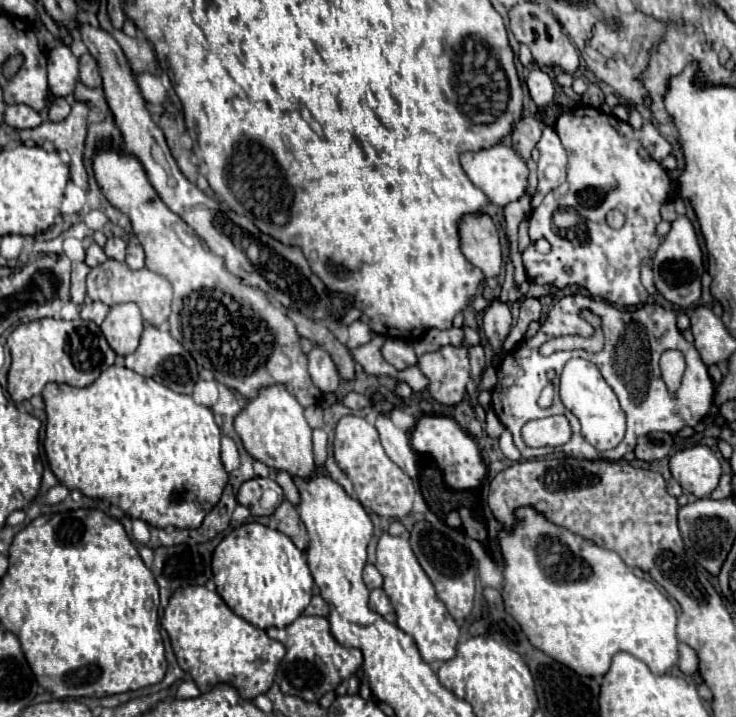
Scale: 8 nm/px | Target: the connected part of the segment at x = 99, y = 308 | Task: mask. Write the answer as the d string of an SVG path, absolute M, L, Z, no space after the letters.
M87 301L83 305L83 309L81 309L81 317L89 319L89 321L95 321L97 325L101 325L103 319L105 319L105 315L107 315L107 311L109 311L107 305L103 305L99 301Z

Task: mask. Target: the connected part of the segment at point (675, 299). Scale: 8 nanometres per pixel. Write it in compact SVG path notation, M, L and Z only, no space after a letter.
M681 215L671 223L671 231L665 235L653 257L653 283L657 291L671 303L679 307L689 307L701 297L701 273L703 273L703 255L691 221Z

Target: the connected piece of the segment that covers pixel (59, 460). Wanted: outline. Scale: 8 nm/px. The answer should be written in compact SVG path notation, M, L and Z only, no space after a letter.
M113 365L111 369L105 369L99 375L99 381L91 383L89 387L83 389L75 389L69 385L57 385L57 383L47 383L43 389L43 401L45 401L45 411L47 411L47 433L45 433L45 455L49 461L51 471L55 473L55 477L59 479L59 483L63 483L67 489L79 489L83 495L87 497L99 497L99 499L107 499L111 501L111 505L121 507L131 519L143 519L153 527L179 527L179 529L197 529L205 515L219 503L221 493L229 481L229 475L225 471L225 467L221 465L221 429L217 427L215 419L213 419L213 411L209 407L197 405L189 395L181 395L171 391L169 387L141 377L135 371L127 369L127 367L117 367Z

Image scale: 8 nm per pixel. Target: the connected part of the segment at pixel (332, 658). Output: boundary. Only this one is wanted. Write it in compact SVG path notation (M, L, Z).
M301 615L291 625L267 629L267 635L285 645L285 661L277 669L275 683L283 693L301 697L305 701L319 701L327 691L333 691L343 679L351 677L363 665L363 653L359 649L347 649L335 641L325 617Z

